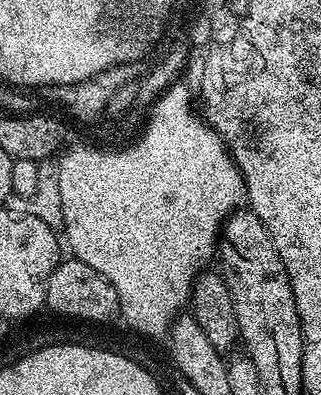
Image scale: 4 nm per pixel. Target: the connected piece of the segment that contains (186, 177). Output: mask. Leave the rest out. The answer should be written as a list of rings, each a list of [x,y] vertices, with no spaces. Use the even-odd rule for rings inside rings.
[[[178,80],[178,83],[174,85],[171,83],[152,104],[143,130],[134,141],[117,147],[118,150],[74,148],[68,151],[69,149],[67,149],[57,161],[61,211],[64,214],[62,232],[65,243],[67,240],[73,257],[80,259],[84,264],[88,264],[90,268],[96,268],[96,272],[100,272],[116,288],[121,321],[124,320],[134,331],[144,336],[165,335],[169,331],[171,323],[181,311],[179,309],[181,307],[183,309],[187,305],[195,279],[207,267],[205,265],[212,256],[215,257],[217,253],[217,243],[222,224],[241,205],[245,197],[242,173],[226,149],[222,138],[207,125],[205,119],[201,118],[193,104],[193,94],[190,92],[190,87]]]

